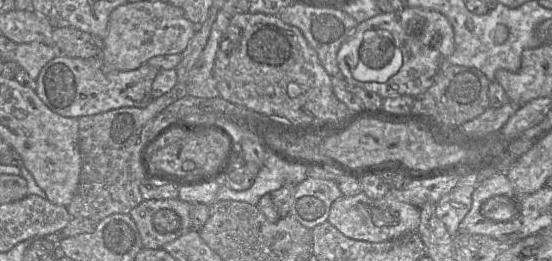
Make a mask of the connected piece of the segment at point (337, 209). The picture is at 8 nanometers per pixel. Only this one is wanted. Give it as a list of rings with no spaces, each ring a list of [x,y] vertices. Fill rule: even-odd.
[[[363,191],[355,196],[342,196],[331,205],[327,221],[348,238],[383,242],[417,232],[420,208],[402,200],[399,191],[389,191],[380,199],[372,199]]]

